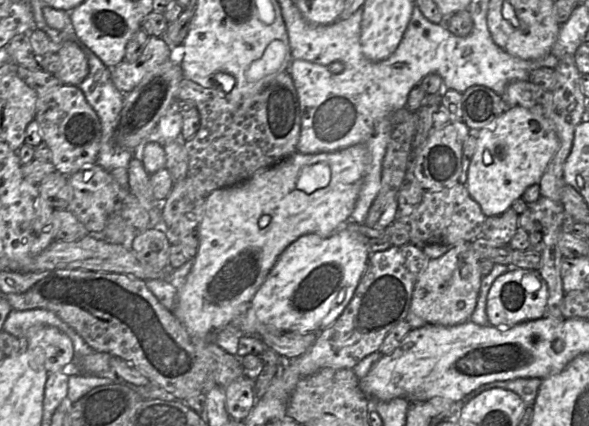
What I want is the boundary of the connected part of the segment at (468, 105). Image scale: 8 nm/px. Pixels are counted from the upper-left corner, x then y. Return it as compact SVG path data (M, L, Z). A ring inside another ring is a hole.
M482 85L469 87L462 93L463 121L477 132L490 124L506 109L501 96Z

